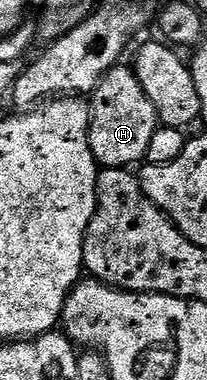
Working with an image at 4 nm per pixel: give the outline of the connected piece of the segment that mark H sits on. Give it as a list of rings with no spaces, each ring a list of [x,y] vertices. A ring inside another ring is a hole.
[[[120,63],[104,75],[102,83],[90,94],[91,150],[96,165],[104,169],[135,167],[146,158],[149,142],[161,122],[153,103],[148,99],[143,84],[134,68]]]

